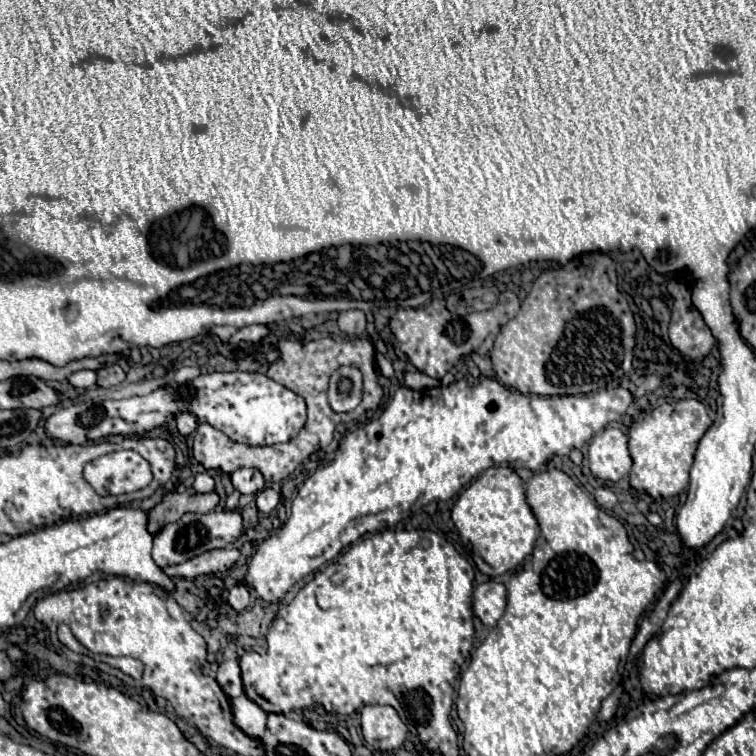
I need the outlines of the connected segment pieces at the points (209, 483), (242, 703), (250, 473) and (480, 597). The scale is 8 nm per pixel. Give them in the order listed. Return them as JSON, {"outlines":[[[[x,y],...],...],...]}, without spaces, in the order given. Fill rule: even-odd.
{"outlines":[[[[201,472],[201,474],[197,474],[193,488],[195,488],[195,492],[199,492],[199,494],[213,492],[213,488],[215,488],[215,482],[213,482],[213,478],[211,478],[207,472]]],[[[245,694],[239,698],[233,698],[233,716],[235,724],[249,734],[251,738],[263,738],[265,734],[265,722],[267,722],[267,712],[261,710],[253,700],[249,700]]],[[[239,468],[231,474],[231,482],[237,492],[241,494],[257,494],[265,488],[265,480],[259,470],[255,468]]],[[[487,580],[473,590],[473,610],[485,626],[495,626],[507,606],[507,590],[501,582]]]]}

